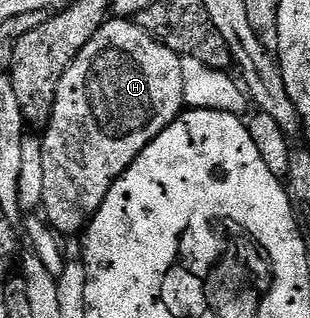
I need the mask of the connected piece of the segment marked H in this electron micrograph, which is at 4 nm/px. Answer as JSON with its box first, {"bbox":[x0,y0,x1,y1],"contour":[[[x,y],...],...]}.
{"bbox":[41,16,186,235],"contour":[[[116,16],[105,21],[99,28],[99,32],[95,32],[95,36],[91,36],[91,40],[87,40],[83,52],[79,52],[79,56],[75,56],[71,68],[67,68],[67,72],[59,84],[59,92],[55,96],[55,108],[51,112],[48,126],[44,127],[41,138],[43,148],[43,200],[41,206],[43,211],[45,210],[44,217],[58,235],[80,235],[88,226],[89,221],[99,212],[103,200],[107,200],[107,192],[111,192],[115,180],[119,180],[119,176],[123,176],[123,172],[127,172],[127,168],[137,159],[139,152],[143,152],[143,148],[147,148],[147,144],[151,144],[151,140],[155,140],[155,136],[159,136],[159,132],[163,132],[163,128],[170,126],[186,109],[181,59],[182,55],[171,52],[171,48],[156,42],[145,29],[137,25],[136,21]]]}

